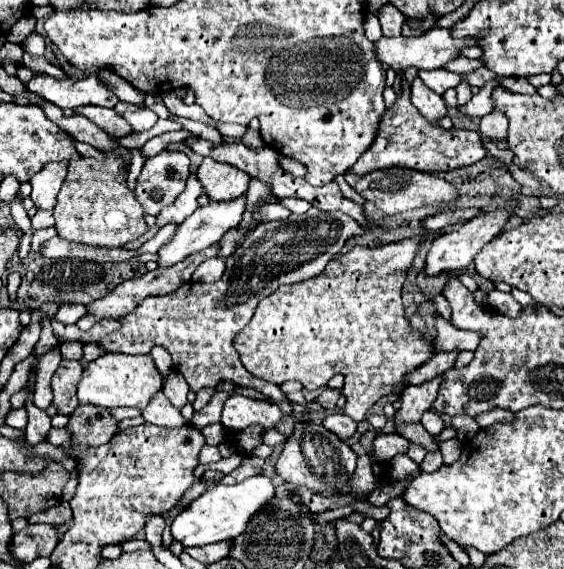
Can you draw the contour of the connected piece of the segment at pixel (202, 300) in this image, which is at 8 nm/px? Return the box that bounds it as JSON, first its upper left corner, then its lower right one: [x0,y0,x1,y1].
[99,207,363,402]

